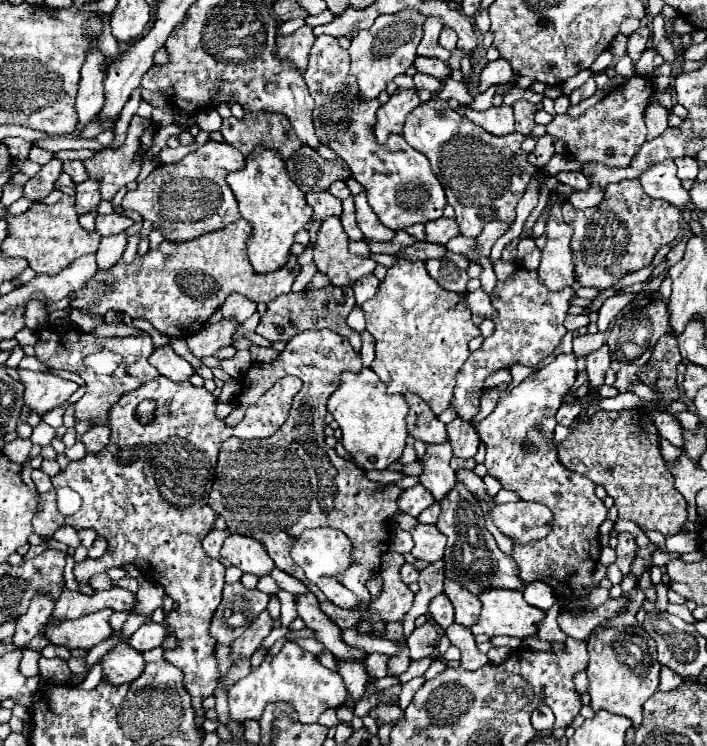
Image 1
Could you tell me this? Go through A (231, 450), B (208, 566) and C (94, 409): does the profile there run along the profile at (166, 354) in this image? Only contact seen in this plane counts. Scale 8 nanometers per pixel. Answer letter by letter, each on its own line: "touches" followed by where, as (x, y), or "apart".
A: apart
B: touches (172, 379)
C: touches (152, 364)

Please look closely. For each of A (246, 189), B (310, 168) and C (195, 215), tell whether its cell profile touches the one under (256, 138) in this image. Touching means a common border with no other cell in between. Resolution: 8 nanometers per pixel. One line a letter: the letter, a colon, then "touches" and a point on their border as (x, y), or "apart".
A: touches (267, 147)
B: touches (295, 151)
C: touches (235, 148)

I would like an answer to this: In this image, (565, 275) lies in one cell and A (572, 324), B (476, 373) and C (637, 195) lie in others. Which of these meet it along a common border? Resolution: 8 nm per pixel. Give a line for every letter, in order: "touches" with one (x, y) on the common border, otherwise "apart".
A: apart
B: touches (548, 288)
C: touches (570, 241)

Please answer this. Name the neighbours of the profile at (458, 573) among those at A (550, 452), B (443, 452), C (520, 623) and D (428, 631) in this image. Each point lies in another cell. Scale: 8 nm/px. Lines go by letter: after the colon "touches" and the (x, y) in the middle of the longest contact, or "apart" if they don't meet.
A: touches (517, 570)
B: touches (447, 492)
C: touches (501, 588)
D: apart

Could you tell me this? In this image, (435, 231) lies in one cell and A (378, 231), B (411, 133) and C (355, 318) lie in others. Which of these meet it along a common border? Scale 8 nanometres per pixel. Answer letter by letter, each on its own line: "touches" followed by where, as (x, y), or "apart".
A: apart
B: touches (457, 225)
C: apart

